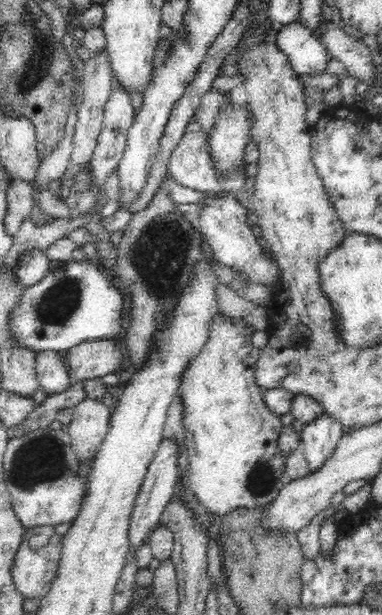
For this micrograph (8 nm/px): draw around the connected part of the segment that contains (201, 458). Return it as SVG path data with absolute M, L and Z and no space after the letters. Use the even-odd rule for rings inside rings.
M219 312L214 313L207 343L183 374L179 388L184 405L185 447L189 464L184 485L204 505L206 512L217 517L236 509L262 507L276 499L285 487L282 479L286 456L277 442L283 424L281 417L267 409L263 400L264 390L256 384L255 374L261 350L250 344L254 330L241 321L231 321Z

